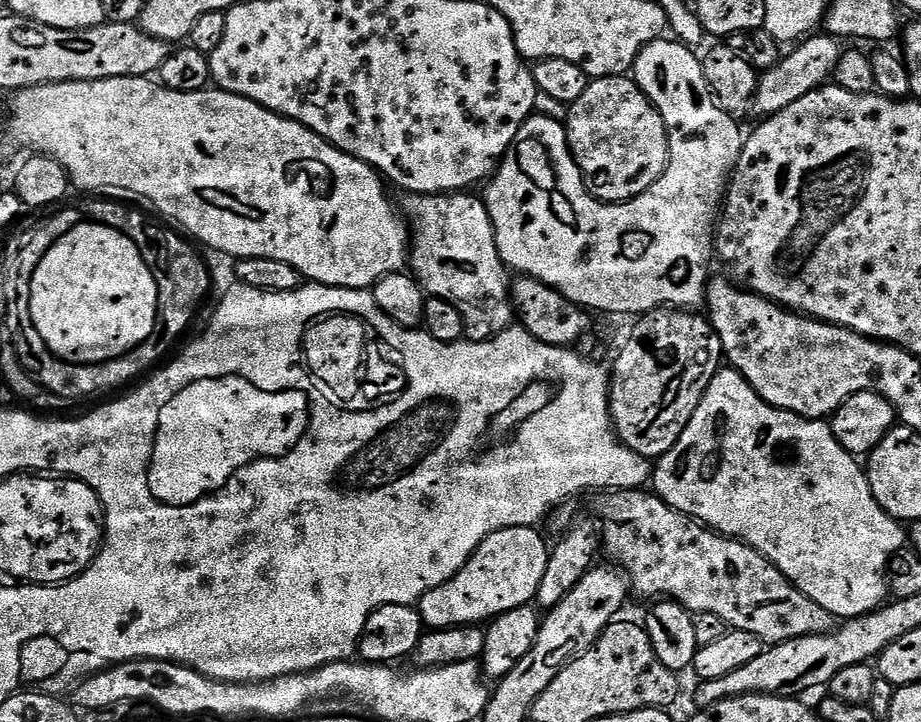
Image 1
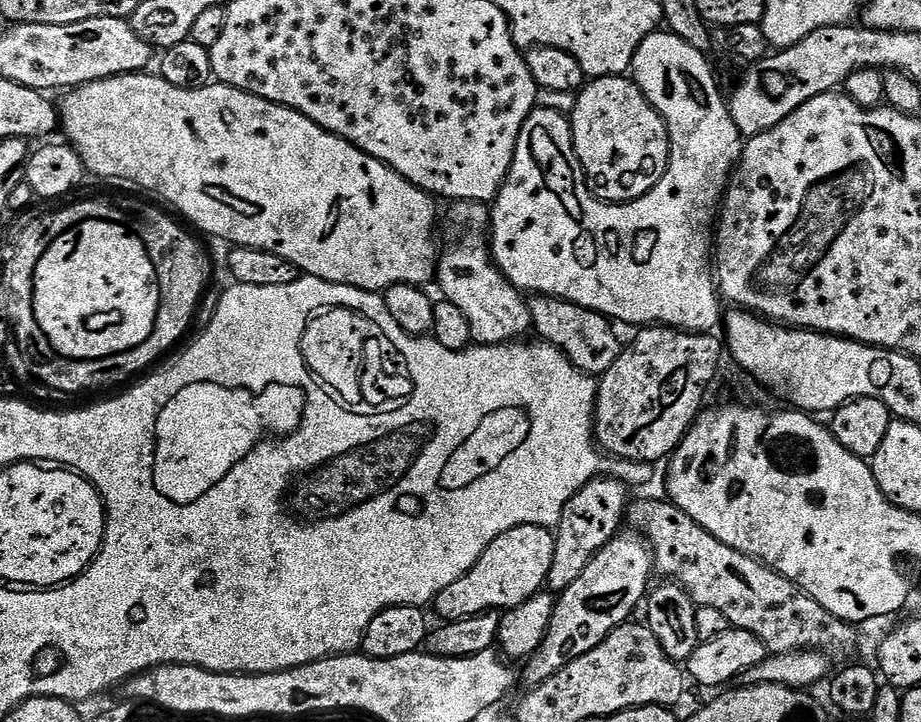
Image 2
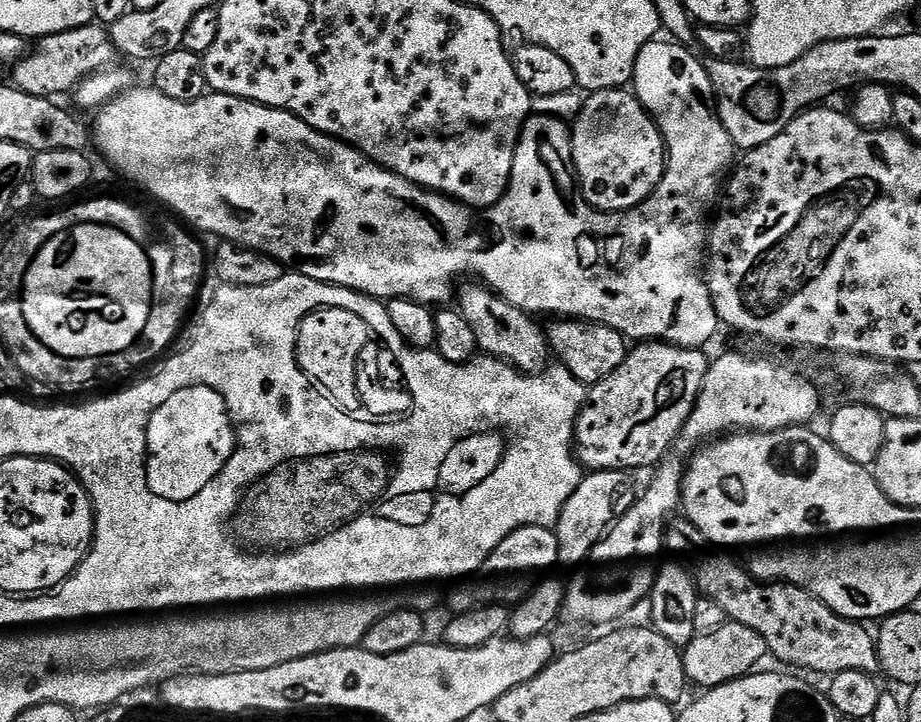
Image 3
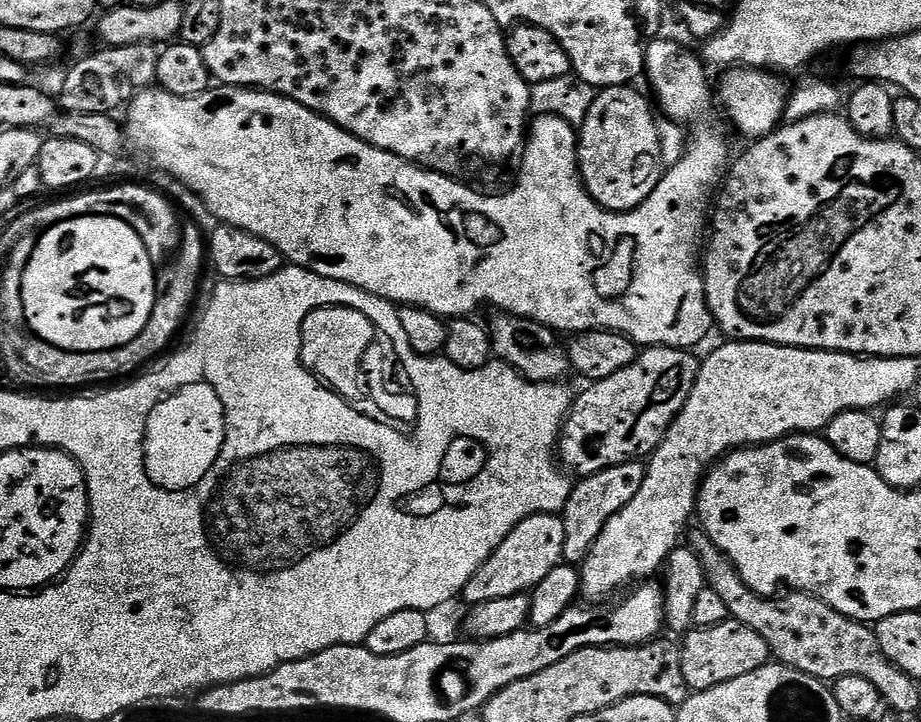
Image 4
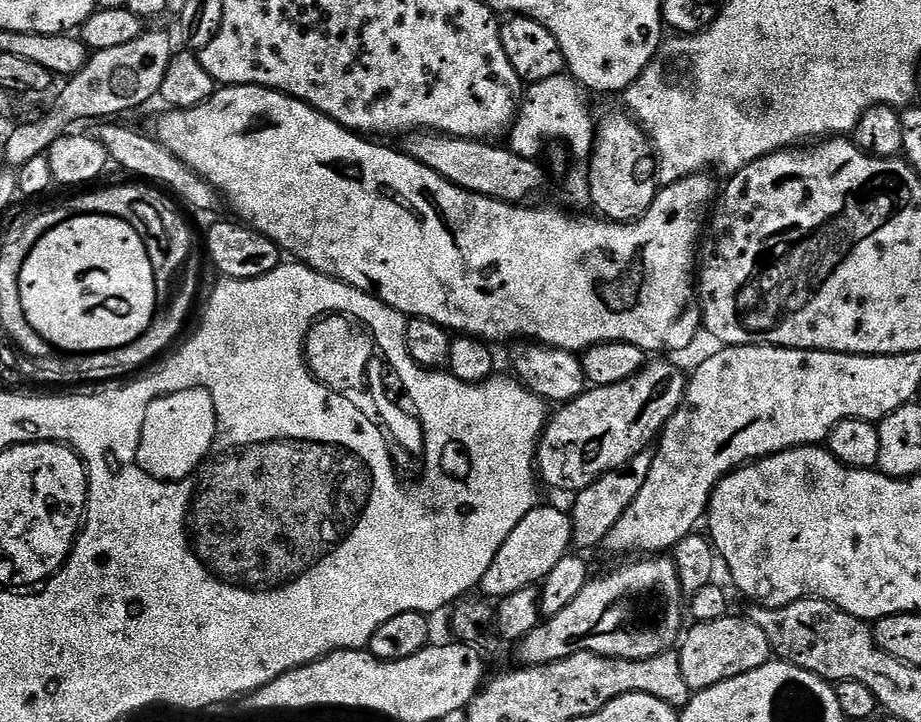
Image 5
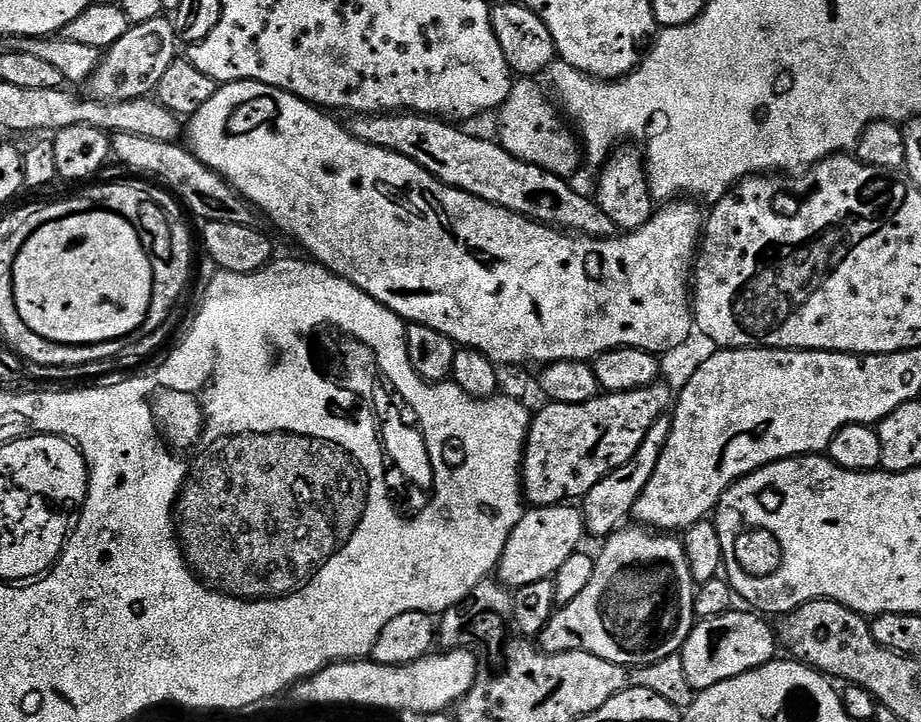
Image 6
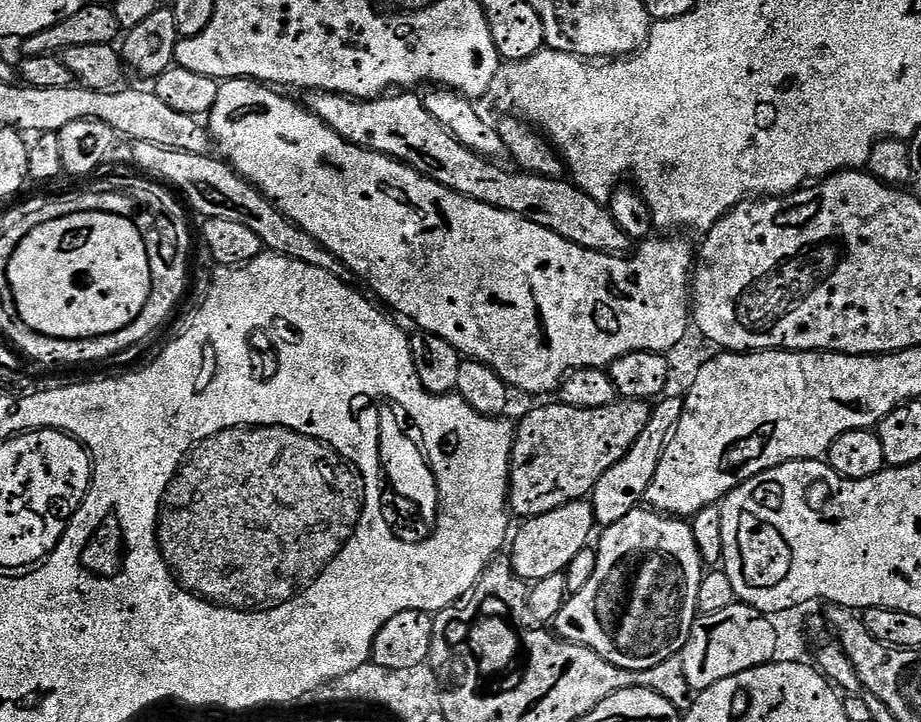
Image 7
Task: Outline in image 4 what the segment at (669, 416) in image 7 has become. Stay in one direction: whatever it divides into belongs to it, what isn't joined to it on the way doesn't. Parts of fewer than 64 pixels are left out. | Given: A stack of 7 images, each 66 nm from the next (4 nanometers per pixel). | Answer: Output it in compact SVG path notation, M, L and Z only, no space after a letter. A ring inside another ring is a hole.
M629 462L610 466L606 470L596 472L592 476L585 476L573 487L570 498L566 502L562 513L566 538L564 539L564 560L573 566L579 566L584 563L584 559L590 554L598 534L638 494L638 489L644 481L645 465L640 462Z

